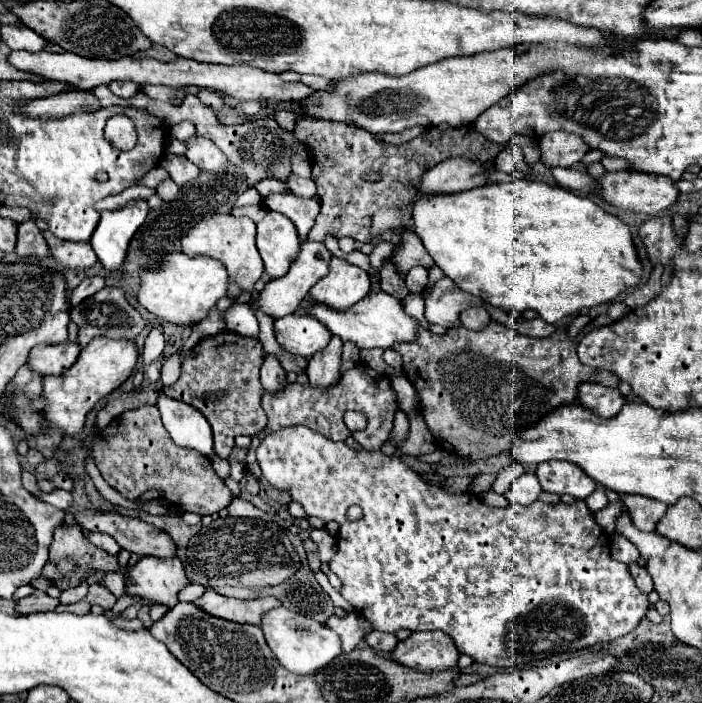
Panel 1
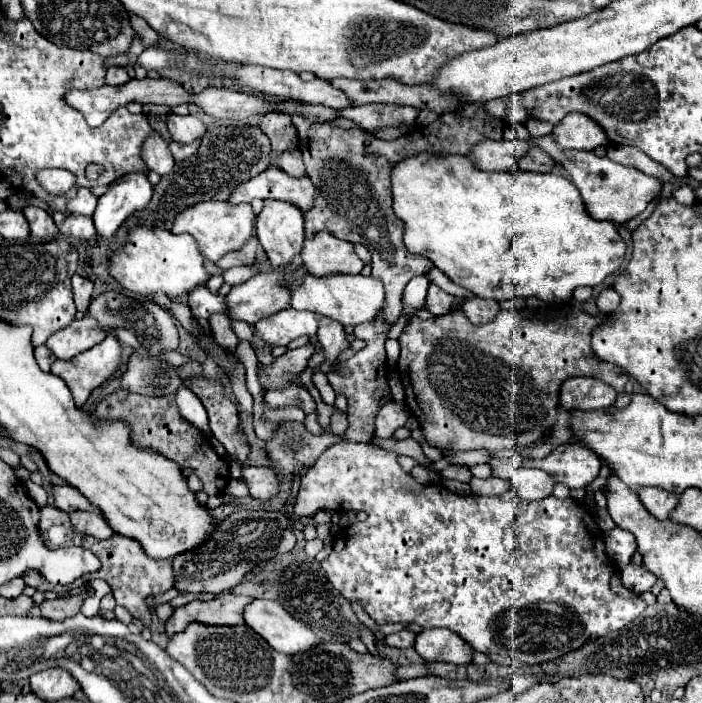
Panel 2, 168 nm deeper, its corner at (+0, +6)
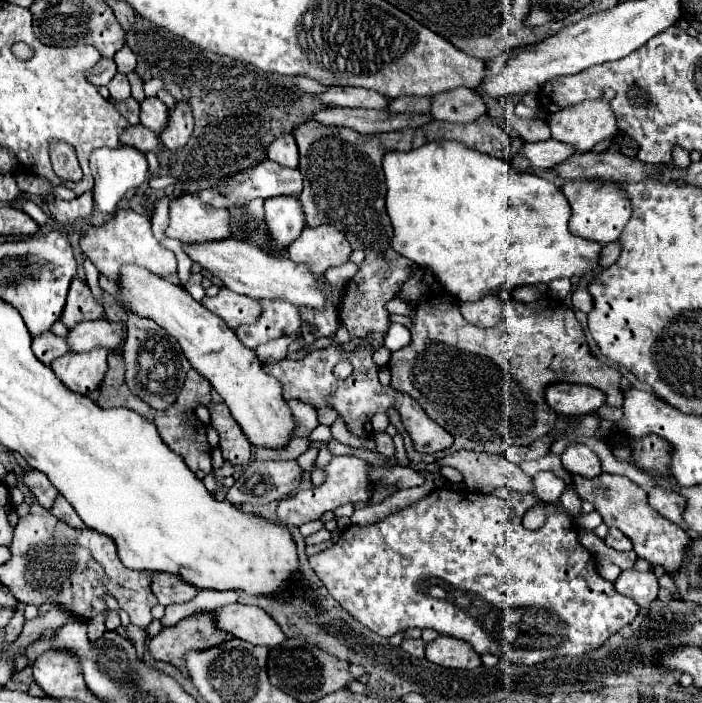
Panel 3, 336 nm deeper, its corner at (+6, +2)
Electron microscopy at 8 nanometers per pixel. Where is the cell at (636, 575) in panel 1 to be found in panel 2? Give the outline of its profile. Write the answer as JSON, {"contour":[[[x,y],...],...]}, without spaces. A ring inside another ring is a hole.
{"contour":[[[628,563],[626,567],[622,567],[622,583],[632,589],[632,591],[638,591],[638,593],[644,593],[644,591],[650,591],[650,587],[656,583],[656,577],[646,571],[642,565],[634,565],[634,563]]]}

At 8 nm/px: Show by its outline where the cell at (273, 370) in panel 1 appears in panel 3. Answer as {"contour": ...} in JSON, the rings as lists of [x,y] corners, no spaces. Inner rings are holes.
{"contour":[[[296,399],[288,401],[288,405],[290,405],[290,411],[292,411],[294,421],[296,421],[294,435],[296,437],[308,437],[320,425],[316,409],[306,405],[306,403],[302,403],[302,401],[296,401]]]}

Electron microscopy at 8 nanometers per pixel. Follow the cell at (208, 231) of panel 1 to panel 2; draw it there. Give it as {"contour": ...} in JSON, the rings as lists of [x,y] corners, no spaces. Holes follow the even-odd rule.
{"contour":[[[204,201],[204,203],[192,205],[192,207],[184,209],[182,213],[178,213],[172,233],[174,235],[190,233],[198,241],[202,255],[206,259],[210,259],[212,263],[218,263],[218,259],[222,259],[226,253],[238,251],[248,243],[248,239],[254,235],[254,219],[256,219],[256,215],[254,215],[252,207],[246,203],[232,205],[226,201]]]}

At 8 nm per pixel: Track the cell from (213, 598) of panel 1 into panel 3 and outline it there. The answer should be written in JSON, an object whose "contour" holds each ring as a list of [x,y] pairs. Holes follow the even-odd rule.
{"contour":[[[190,615],[174,627],[164,627],[152,637],[148,651],[156,661],[172,663],[184,677],[188,677],[188,671],[184,671],[184,655],[188,651],[204,651],[228,639],[232,639],[232,635],[218,631],[210,615]]]}

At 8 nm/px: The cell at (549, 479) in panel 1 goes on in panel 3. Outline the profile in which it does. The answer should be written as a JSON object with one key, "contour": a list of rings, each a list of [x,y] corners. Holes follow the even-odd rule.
{"contour":[[[570,443],[566,447],[566,451],[562,453],[562,463],[568,473],[576,473],[576,475],[582,475],[588,479],[602,473],[602,465],[600,465],[598,455],[582,443]]]}

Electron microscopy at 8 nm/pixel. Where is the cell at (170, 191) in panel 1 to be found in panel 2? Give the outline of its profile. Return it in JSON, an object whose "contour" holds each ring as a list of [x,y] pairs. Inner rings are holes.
{"contour":[[[152,133],[152,135],[144,141],[142,159],[146,161],[148,169],[150,169],[150,171],[156,171],[160,177],[166,177],[166,175],[172,171],[172,167],[174,167],[174,159],[172,159],[172,155],[170,155],[168,143],[166,143],[158,133]]]}

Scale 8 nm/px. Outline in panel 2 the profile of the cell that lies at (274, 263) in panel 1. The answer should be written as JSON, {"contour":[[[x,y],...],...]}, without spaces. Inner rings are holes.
{"contour":[[[272,199],[264,201],[262,211],[256,215],[256,237],[258,237],[260,245],[264,247],[268,261],[274,267],[284,267],[284,265],[296,261],[302,251],[302,243],[304,243],[302,211],[298,211],[298,207],[294,207],[292,203],[286,203],[286,201],[272,201]]]}

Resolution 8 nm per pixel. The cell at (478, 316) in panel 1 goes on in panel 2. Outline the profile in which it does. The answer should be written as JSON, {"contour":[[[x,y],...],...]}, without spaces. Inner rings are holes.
{"contour":[[[476,297],[476,299],[464,301],[462,303],[462,311],[472,323],[488,323],[488,321],[492,321],[498,315],[500,305],[494,299],[480,299],[480,297]]]}

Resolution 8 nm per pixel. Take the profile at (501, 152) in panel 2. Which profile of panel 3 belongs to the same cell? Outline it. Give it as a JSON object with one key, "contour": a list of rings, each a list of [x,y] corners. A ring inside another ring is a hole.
{"contour":[[[548,139],[538,143],[526,143],[518,153],[522,153],[534,169],[554,169],[556,165],[572,157],[572,153],[576,153],[576,147],[566,147],[566,143]]]}

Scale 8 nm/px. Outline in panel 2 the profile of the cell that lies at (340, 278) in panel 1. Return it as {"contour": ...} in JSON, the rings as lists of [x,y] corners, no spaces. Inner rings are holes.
{"contour":[[[322,231],[304,241],[300,253],[310,275],[328,277],[328,275],[358,275],[364,267],[364,261],[354,253],[352,243],[336,239],[334,235]]]}

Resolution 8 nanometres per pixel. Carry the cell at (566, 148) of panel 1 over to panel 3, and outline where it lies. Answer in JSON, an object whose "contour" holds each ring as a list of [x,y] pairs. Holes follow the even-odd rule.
{"contour":[[[610,95],[604,99],[588,99],[576,107],[564,107],[564,111],[550,113],[548,125],[552,139],[574,145],[580,153],[590,151],[596,143],[612,139],[618,133],[616,117],[610,107]]]}

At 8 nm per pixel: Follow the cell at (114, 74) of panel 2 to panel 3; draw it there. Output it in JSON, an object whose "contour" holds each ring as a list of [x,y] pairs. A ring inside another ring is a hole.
{"contour":[[[100,59],[100,63],[96,63],[96,67],[92,69],[92,75],[88,75],[88,81],[92,85],[108,85],[108,81],[116,75],[116,65],[112,59]]]}

